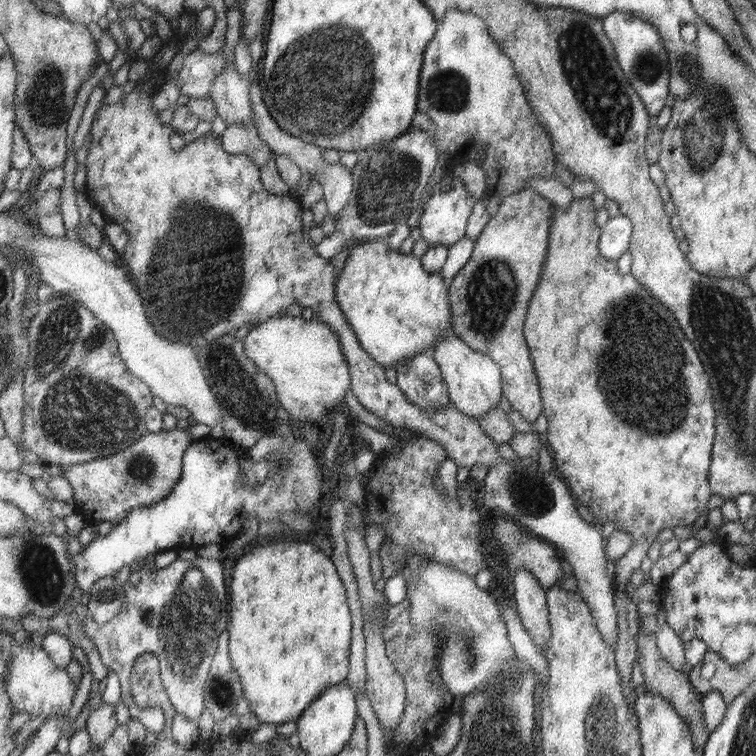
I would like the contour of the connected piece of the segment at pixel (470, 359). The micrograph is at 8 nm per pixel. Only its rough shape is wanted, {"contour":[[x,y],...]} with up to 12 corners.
{"contour":[[452,333],[431,352],[451,404],[476,420],[502,398],[499,364]]}

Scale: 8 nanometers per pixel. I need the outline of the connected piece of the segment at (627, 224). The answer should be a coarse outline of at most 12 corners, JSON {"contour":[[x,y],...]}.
{"contour":[[622,214],[601,229],[600,254],[618,260],[629,250],[632,221]]}

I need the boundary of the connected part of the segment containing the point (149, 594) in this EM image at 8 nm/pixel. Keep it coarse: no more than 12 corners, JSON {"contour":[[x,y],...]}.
{"contour":[[220,560],[132,570],[126,603],[86,638],[118,674],[130,719],[134,661],[156,655],[175,712],[198,720],[230,626]]}

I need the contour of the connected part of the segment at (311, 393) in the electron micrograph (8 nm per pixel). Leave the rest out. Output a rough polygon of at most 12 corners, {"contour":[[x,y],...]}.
{"contour":[[313,317],[251,327],[245,354],[292,422],[345,402],[351,366]]}

